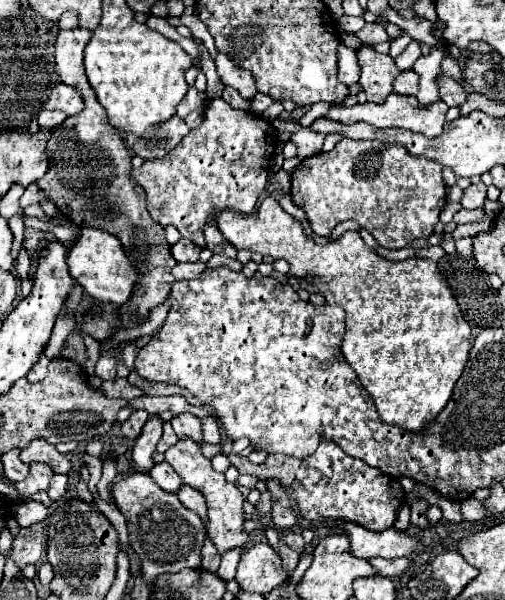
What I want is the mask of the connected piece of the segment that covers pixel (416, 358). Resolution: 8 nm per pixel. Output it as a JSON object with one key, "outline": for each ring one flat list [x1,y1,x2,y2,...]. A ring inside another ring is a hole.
{"outline":[[266,196,254,214,238,214,232,210,222,212,218,218,218,230,234,248,284,258,290,264,290,274,302,280,310,294,322,294,326,304,342,306,346,313,342,354,358,374,362,386,370,392,382,422,408,432,420,432,442,412,468,362,472,340,471,327,458,310,458,302,442,280,436,262,416,256,402,262,390,262,378,256,376,250,368,248,356,230,342,234,338,242,318,246,304,236,300,222,294,220,272,196]]}

